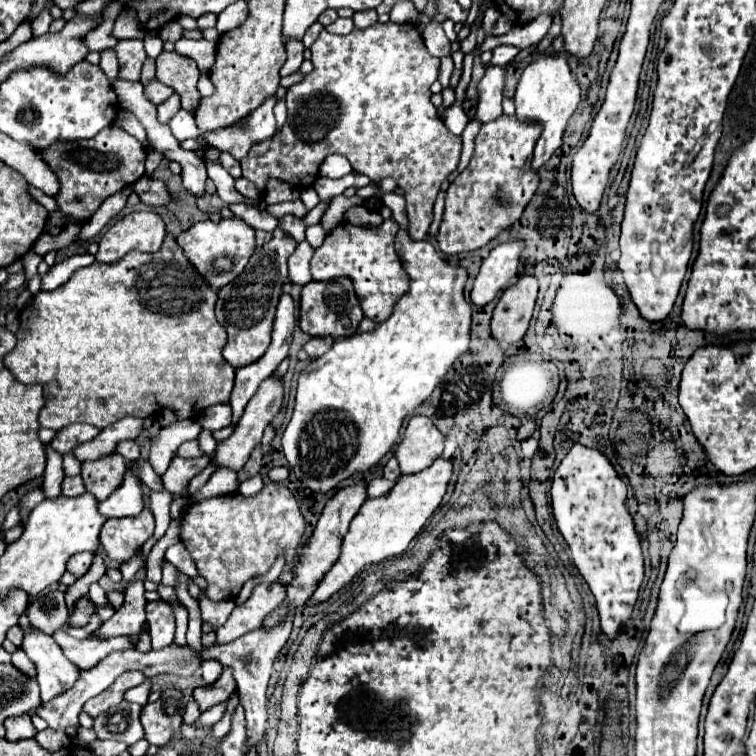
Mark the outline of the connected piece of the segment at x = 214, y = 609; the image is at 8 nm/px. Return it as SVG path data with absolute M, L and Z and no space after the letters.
M201 593L197 597L197 603L201 607L203 621L209 623L209 625L213 625L213 629L219 629L227 621L227 617L231 615L231 609L235 607L235 601L233 599L231 601L213 603L213 601L209 601L209 597L205 597L205 593Z

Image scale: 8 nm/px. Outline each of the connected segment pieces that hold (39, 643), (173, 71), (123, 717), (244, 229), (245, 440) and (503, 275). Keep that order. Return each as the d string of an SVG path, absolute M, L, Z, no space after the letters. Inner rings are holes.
M27 613L21 615L19 625L25 631L21 649L37 665L37 681L41 687L41 699L43 703L47 703L53 697L65 693L65 689L71 689L77 683L77 677L81 671L63 655L61 647L53 641L53 637L31 627Z
M163 51L157 57L157 79L175 89L175 93L181 97L183 109L189 113L197 111L197 105L201 101L201 95L197 91L199 69L191 59L181 57L175 51Z
M121 701L121 705L115 705L113 709L97 715L93 729L99 739L113 739L133 745L139 739L143 739L139 713L141 713L141 705Z
M229 217L229 219L221 219L221 221L199 221L193 227L189 227L187 231L183 231L177 237L177 243L183 247L187 259L195 265L195 269L205 277L205 281L211 283L213 289L221 289L223 285L231 283L247 265L249 257L253 255L257 243L255 243L255 229L251 225L247 225L243 219L239 217ZM219 259L227 259L233 265L227 269L213 269L213 263L217 265Z
M269 377L269 379L265 379L265 381L259 385L259 389L257 389L257 393L253 395L253 399L249 401L249 405L247 405L247 409L245 409L245 413L243 413L243 417L241 417L237 429L233 431L233 435L231 435L229 439L217 443L217 453L215 453L213 461L215 461L219 467L231 467L231 469L239 471L239 469L245 465L245 461L249 459L253 447L255 447L257 443L261 443L263 431L265 431L265 427L271 423L271 419L279 413L281 403L283 403L283 383L281 383L281 379L279 379L279 377Z
M521 241L501 243L489 251L489 255L481 263L481 269L479 269L473 289L471 289L473 305L485 307L503 289L507 289L513 283L513 279L517 277L521 251L523 251Z

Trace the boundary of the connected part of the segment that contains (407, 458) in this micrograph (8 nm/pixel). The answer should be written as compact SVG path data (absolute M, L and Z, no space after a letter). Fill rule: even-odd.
M413 415L405 427L401 443L395 449L401 473L409 475L427 469L433 459L443 453L443 447L445 439L433 421L425 415Z

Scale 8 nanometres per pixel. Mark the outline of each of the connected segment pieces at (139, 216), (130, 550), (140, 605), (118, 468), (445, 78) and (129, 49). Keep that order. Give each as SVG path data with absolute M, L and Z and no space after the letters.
M133 211L121 217L99 241L95 255L101 263L115 263L125 253L139 249L141 253L159 251L165 237L165 223L155 211Z
M149 509L135 517L109 519L101 529L101 545L105 555L113 561L125 563L135 557L135 551L153 535L155 519Z
M135 579L127 585L125 603L121 609L115 611L111 619L107 619L91 637L97 639L111 639L119 635L133 635L141 633L141 625L145 623L145 589L143 579Z
M119 453L107 455L99 461L87 461L81 467L85 489L97 501L107 499L115 489L119 489L125 473L127 473L127 465Z
M451 56L440 58L441 67L439 71L438 80L441 83L443 89L447 88L450 83L450 78L454 69L454 63Z
M123 39L115 47L117 59L119 59L119 79L123 81L139 81L141 67L145 61L145 49L143 41L139 39Z

